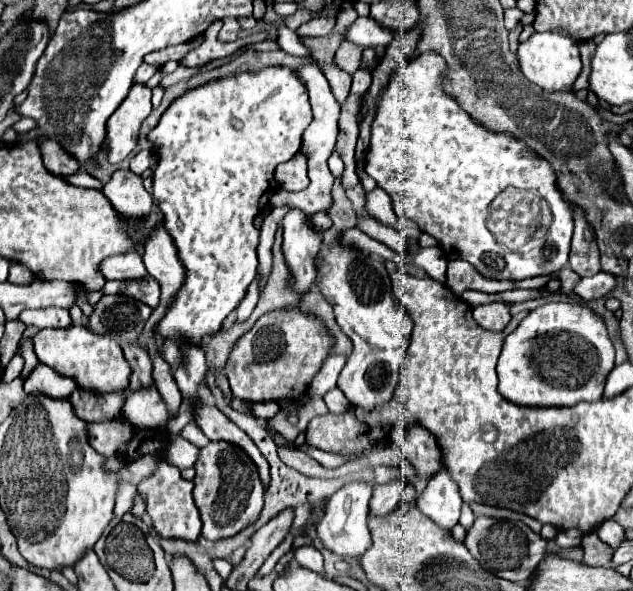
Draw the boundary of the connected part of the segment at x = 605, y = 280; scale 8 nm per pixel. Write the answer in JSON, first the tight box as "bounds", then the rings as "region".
{"bounds":[575,271,615,301],"region":[[[599,271],[597,275],[593,277],[583,277],[577,287],[575,287],[575,293],[585,299],[585,301],[591,301],[591,299],[599,299],[599,297],[605,297],[609,295],[613,289],[615,289],[615,275],[613,273],[607,273],[607,271]]]}

